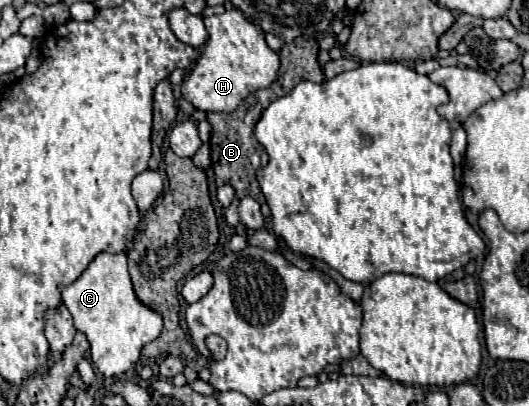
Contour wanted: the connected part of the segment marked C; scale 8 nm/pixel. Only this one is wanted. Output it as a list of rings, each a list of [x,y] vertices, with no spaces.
[[[101,252],[73,284],[59,286],[59,290],[63,304],[73,316],[75,330],[83,332],[91,344],[91,362],[105,378],[117,378],[135,368],[141,348],[163,330],[161,314],[149,310],[143,302],[137,302],[137,294],[133,294],[125,252]]]

